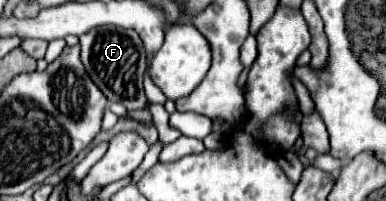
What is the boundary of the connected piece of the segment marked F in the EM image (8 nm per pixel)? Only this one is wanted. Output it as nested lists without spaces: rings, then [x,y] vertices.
[[[99,27],[81,35],[79,43],[81,43],[81,61],[85,65],[85,71],[89,73],[93,83],[101,87],[101,91],[111,103],[119,101],[127,109],[139,109],[147,105],[145,101],[147,97],[143,91],[143,73],[147,67],[145,49],[135,31],[131,29],[105,31]]]

